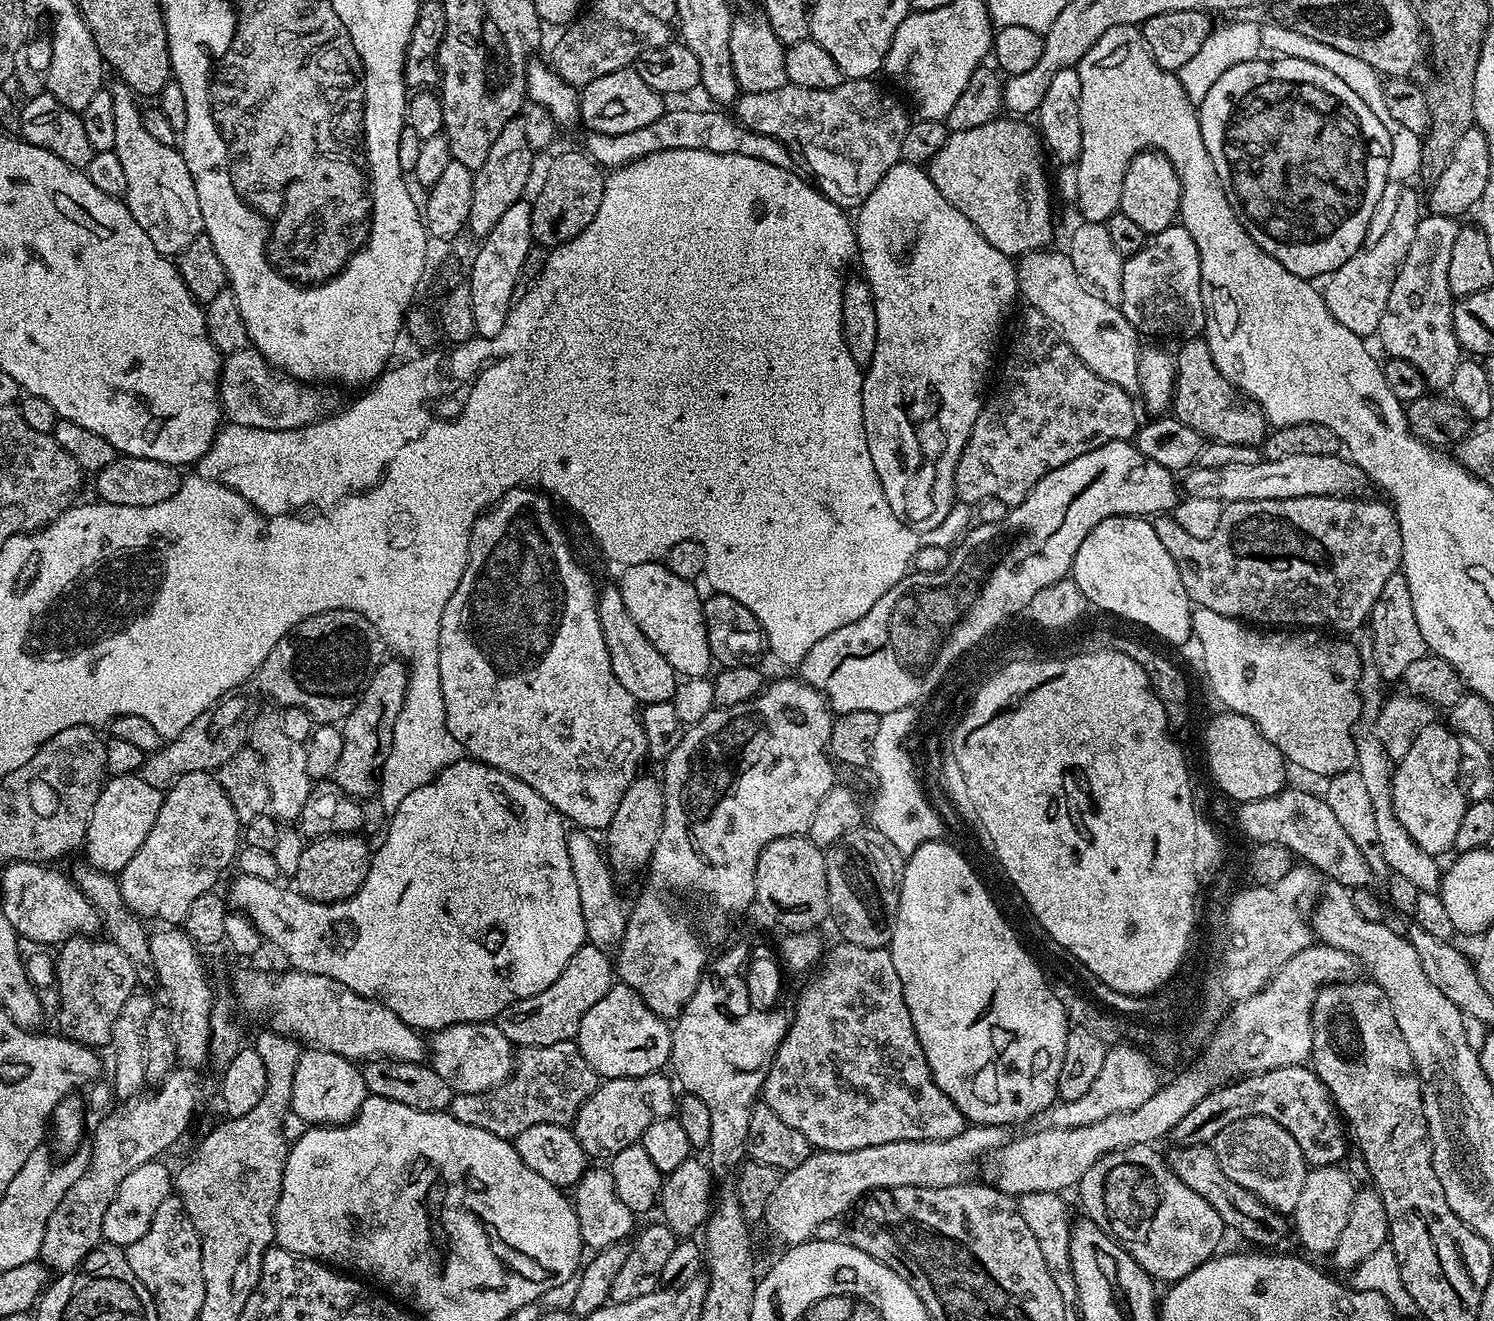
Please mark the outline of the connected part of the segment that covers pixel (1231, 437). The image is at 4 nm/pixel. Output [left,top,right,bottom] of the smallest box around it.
[1171,338,1252,446]

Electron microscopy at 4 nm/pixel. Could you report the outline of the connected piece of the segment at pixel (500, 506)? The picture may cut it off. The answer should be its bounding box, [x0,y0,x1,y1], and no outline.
[438,487,648,830]

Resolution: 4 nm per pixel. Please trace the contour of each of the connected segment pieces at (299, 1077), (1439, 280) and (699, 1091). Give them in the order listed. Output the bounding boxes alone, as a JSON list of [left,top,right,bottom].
[[291,1048,369,1126],[1378,215,1462,390],[670,979,790,1178]]

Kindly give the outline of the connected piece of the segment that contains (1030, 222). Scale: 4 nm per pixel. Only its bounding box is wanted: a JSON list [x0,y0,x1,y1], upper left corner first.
[926,118,1052,258]

